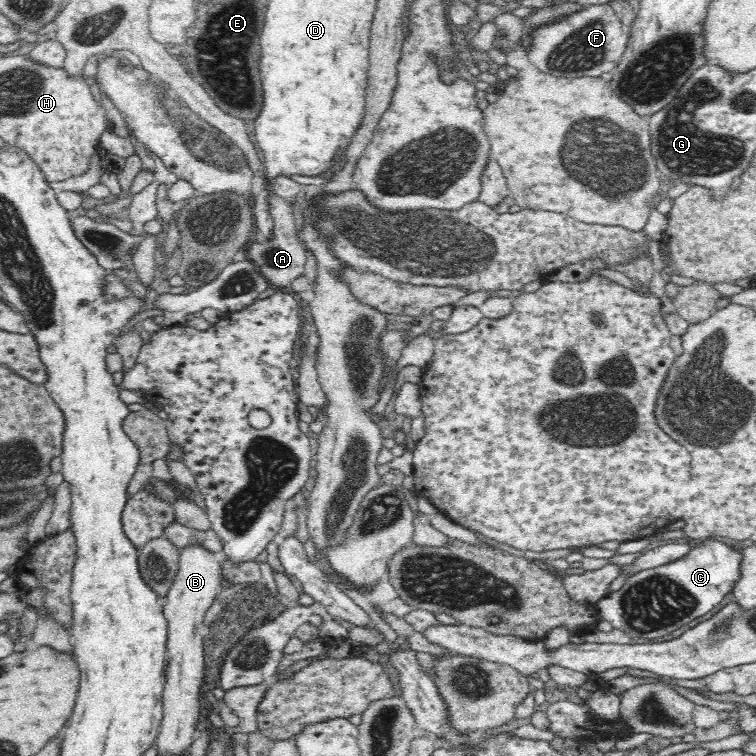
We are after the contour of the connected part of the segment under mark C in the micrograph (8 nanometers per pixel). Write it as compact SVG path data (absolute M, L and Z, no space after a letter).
M704 537L690 550L664 566L642 570L628 577L623 586L593 602L594 609L604 621L612 623L631 639L651 640L664 637L680 626L712 612L739 580L742 553L726 542Z

